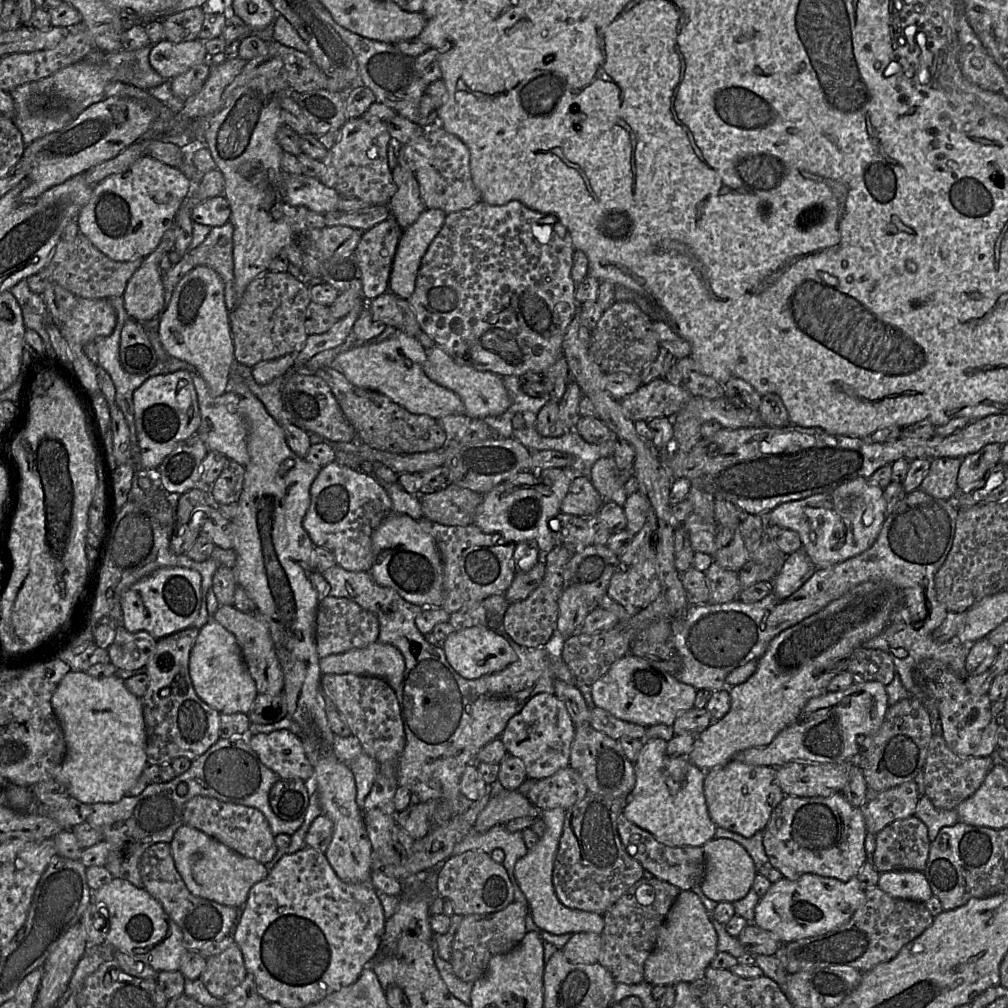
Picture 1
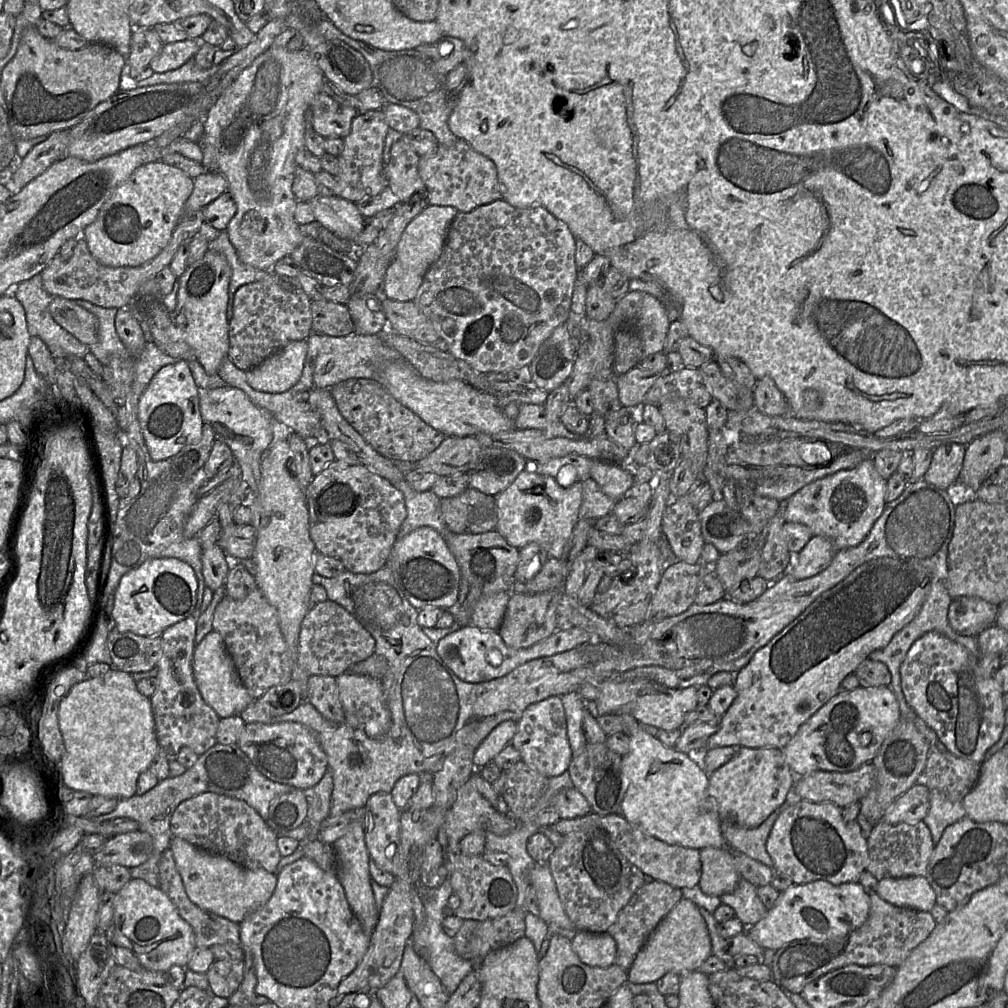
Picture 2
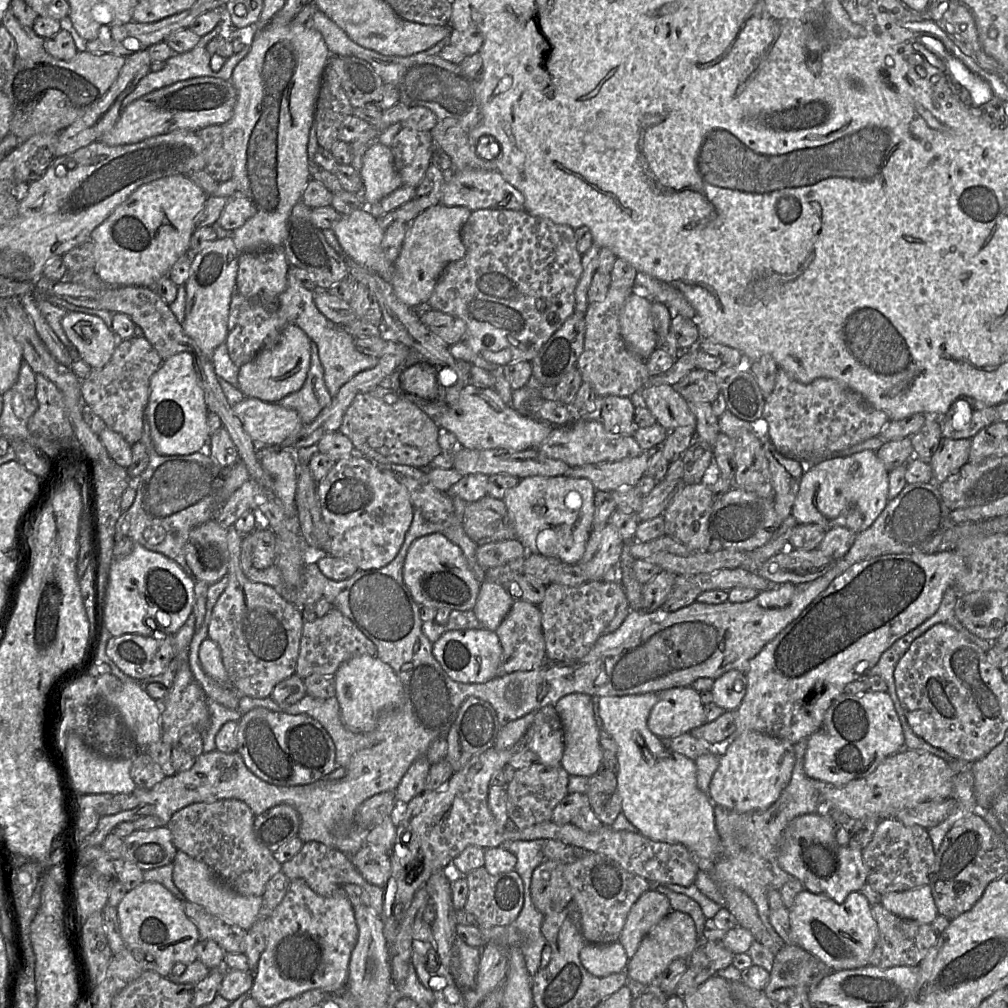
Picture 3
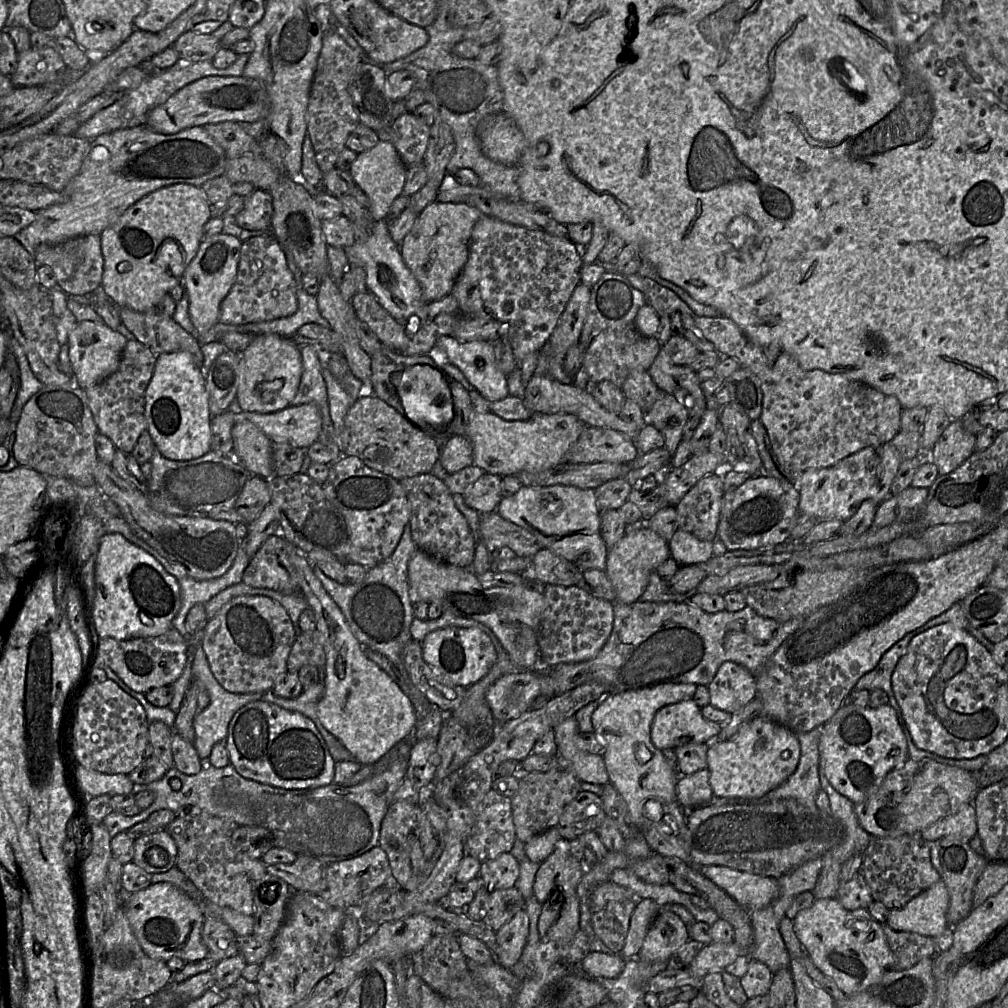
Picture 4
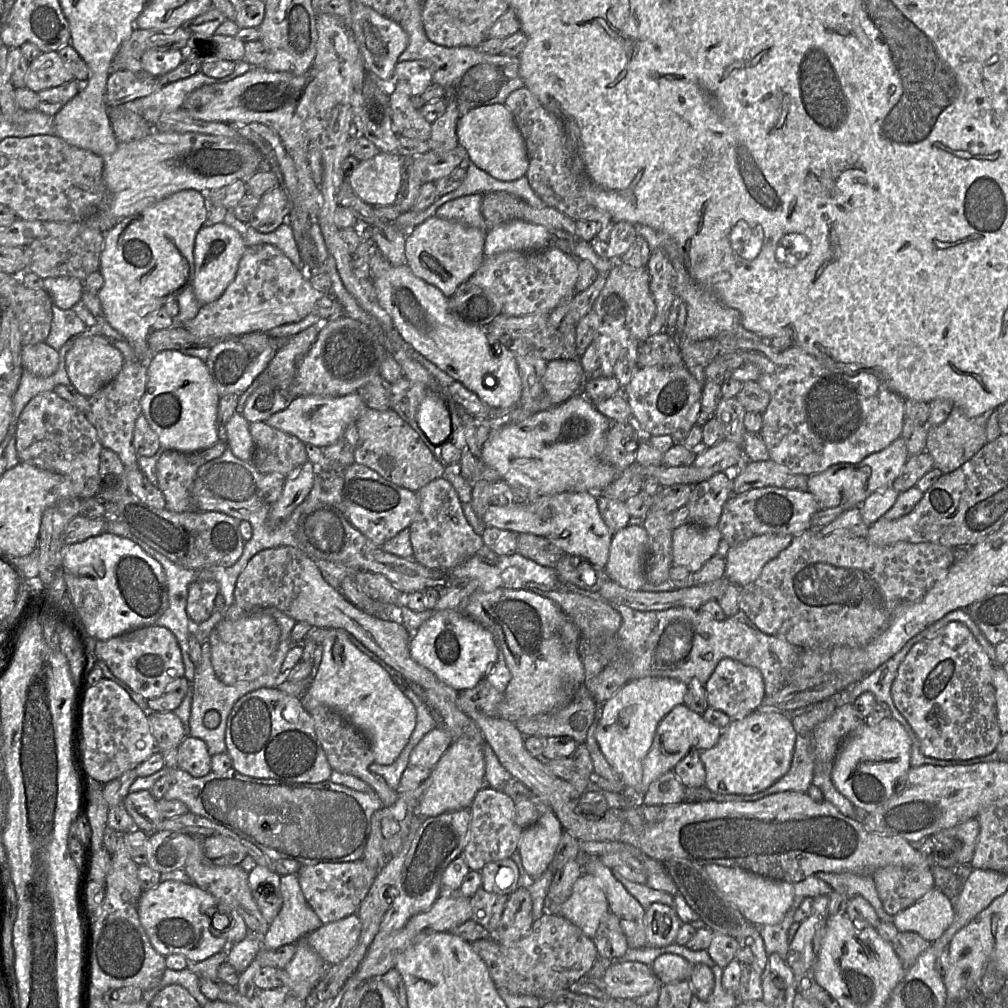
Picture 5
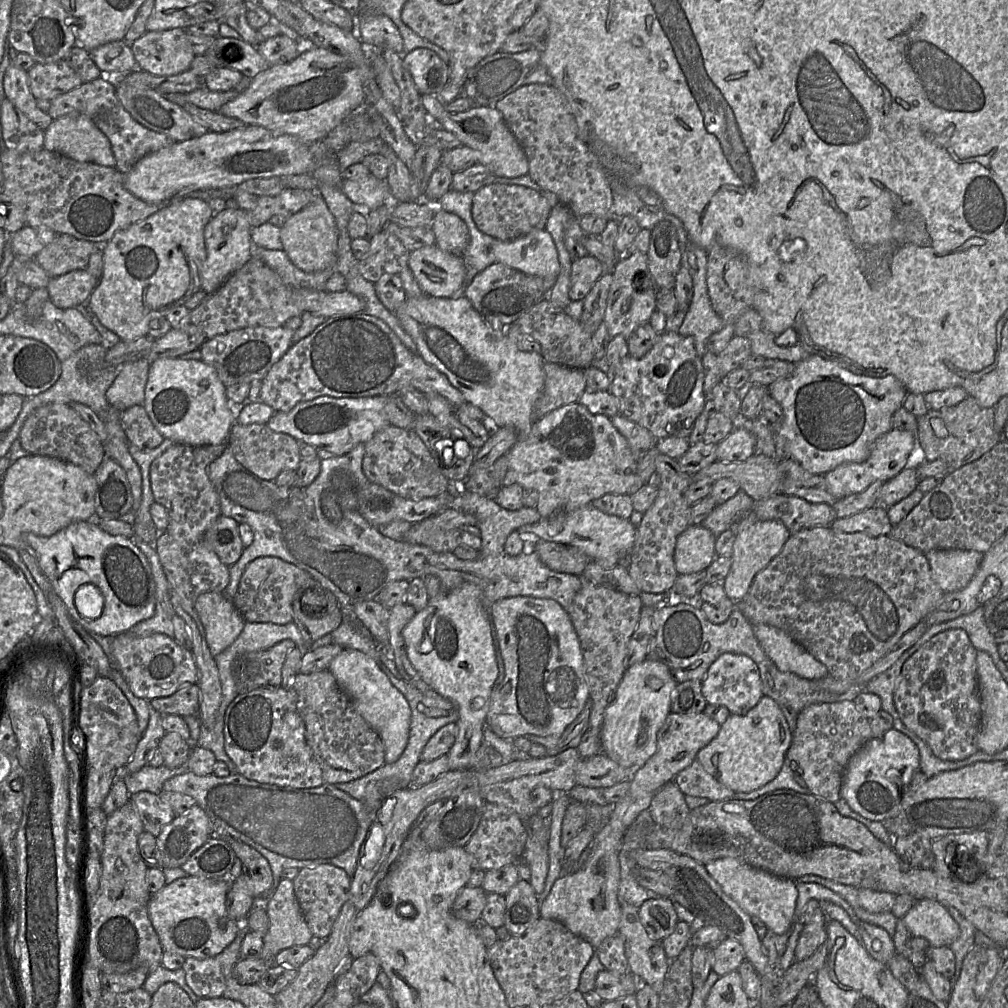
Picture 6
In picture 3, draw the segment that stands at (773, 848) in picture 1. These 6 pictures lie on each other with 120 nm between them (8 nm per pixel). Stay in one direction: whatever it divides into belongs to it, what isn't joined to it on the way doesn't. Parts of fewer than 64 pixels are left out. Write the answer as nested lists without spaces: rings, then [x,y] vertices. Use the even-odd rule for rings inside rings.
[[[828,810],[794,818],[778,841],[778,863],[810,892],[825,894],[841,904],[851,892],[861,891],[868,875],[862,850],[838,844],[835,830],[836,825]]]

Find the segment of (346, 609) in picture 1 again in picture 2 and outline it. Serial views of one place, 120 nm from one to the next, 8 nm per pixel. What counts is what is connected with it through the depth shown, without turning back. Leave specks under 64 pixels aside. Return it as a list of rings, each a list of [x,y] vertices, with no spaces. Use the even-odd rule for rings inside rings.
[[[327,599],[310,609],[304,617],[298,640],[298,664],[310,675],[336,678],[375,650],[372,635],[341,605]]]

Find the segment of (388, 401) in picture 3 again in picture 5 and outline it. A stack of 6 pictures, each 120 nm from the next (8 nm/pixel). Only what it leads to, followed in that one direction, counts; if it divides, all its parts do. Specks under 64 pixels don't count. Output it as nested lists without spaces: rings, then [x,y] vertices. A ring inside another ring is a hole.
[[[366,407],[356,426],[359,439],[354,453],[355,462],[374,470],[384,479],[414,492],[443,477],[444,466],[435,458],[420,435],[393,409],[375,410]]]

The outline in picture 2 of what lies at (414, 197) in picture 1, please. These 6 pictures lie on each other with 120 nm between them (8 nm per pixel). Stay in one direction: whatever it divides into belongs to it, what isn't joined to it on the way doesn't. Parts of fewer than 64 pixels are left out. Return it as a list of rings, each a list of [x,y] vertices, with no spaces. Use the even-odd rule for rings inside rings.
[[[403,138],[393,142],[390,161],[385,165],[385,177],[400,203],[410,201],[417,194],[425,194],[418,170],[419,160],[420,156]]]

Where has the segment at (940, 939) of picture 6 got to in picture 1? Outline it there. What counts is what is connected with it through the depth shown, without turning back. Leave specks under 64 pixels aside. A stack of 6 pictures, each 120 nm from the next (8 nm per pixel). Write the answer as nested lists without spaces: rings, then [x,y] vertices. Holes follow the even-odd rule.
[[[916,870],[881,872],[878,887],[895,898],[921,903],[925,903],[933,895],[924,873]]]

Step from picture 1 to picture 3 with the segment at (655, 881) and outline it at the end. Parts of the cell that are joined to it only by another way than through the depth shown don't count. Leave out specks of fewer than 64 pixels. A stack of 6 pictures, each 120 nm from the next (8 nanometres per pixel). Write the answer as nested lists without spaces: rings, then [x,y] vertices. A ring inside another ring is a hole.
[[[656,889],[647,890],[636,900],[629,910],[618,939],[629,960],[636,953],[643,938],[670,911],[669,899]]]

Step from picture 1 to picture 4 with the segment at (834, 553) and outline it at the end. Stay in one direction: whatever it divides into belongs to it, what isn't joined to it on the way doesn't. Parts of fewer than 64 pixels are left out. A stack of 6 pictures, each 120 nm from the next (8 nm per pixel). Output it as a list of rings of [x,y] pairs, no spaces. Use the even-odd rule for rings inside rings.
[[[888,442],[880,447],[863,448],[830,467],[801,472],[798,477],[800,515],[812,516],[819,521],[845,522],[865,500],[880,504],[890,495],[890,487],[901,462],[898,451]]]

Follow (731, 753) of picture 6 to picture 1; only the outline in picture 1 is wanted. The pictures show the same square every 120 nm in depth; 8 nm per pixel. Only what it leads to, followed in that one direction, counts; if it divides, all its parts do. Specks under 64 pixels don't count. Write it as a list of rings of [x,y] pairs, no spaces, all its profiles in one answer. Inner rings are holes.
[[[731,760],[707,771],[704,795],[709,815],[716,826],[746,838],[765,828],[772,812],[785,797],[776,779],[776,768],[749,765],[739,760]]]

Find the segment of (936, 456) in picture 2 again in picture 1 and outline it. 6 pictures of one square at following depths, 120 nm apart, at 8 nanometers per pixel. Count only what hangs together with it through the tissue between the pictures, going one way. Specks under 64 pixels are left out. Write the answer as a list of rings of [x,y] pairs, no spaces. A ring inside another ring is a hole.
[[[961,458],[931,459],[929,471],[918,489],[934,498],[952,499],[958,493],[957,478],[961,462]]]

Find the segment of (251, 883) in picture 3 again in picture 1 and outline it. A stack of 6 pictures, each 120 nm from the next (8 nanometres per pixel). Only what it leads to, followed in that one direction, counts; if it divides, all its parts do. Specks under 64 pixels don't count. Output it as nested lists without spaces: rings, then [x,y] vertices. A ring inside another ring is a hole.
[[[195,796],[184,806],[184,825],[198,829],[233,851],[262,864],[270,862],[278,847],[264,815],[256,808],[223,802],[207,796]]]

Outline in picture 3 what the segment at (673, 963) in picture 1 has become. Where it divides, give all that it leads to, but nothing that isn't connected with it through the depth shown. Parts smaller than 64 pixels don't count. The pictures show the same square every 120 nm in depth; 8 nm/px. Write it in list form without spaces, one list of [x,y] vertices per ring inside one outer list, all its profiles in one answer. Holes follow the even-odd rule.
[[[672,910],[643,938],[636,953],[628,961],[626,973],[629,978],[645,985],[657,982],[672,961],[679,958],[689,959],[696,945],[696,927],[691,916]]]

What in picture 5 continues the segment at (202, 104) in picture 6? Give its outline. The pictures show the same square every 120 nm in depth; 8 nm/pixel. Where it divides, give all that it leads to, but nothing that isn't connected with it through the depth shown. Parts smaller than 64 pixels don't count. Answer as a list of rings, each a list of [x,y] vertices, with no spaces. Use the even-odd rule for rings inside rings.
[[[241,60],[236,62],[234,71],[226,77],[213,78],[199,71],[188,78],[169,83],[149,96],[127,102],[124,105],[153,125],[162,112],[172,112],[182,108],[186,97],[194,90],[208,84],[229,82],[244,75],[251,68],[248,62]]]

